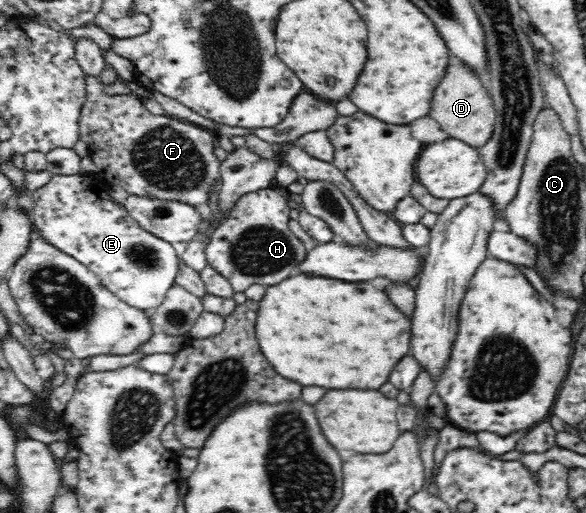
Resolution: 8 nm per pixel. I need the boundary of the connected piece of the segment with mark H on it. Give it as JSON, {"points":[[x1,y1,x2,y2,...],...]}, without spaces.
{"points":[[268,187,242,195,231,207,229,213,214,230,205,248,207,266,219,272,232,285,234,292,244,292,252,284,274,286,282,279,295,274,298,264,307,256,304,243,291,231,289,191,284,187]]}

